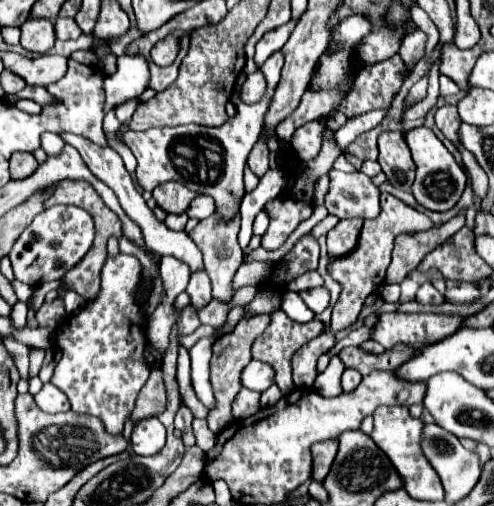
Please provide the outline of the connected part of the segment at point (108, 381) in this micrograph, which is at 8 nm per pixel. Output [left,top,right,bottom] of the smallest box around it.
[51,254,149,434]

